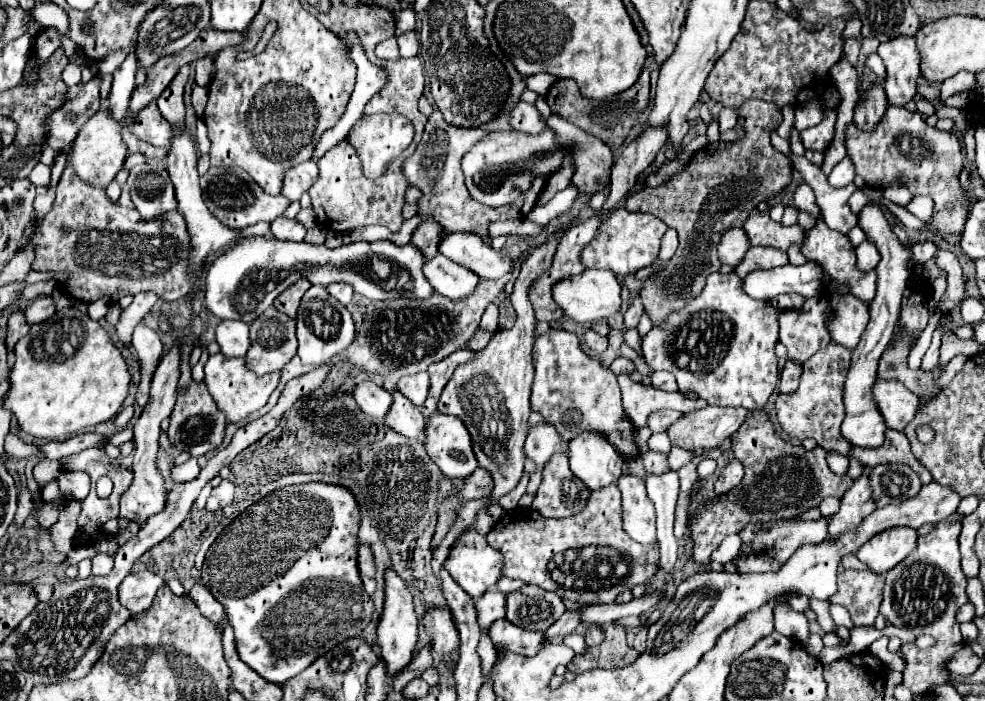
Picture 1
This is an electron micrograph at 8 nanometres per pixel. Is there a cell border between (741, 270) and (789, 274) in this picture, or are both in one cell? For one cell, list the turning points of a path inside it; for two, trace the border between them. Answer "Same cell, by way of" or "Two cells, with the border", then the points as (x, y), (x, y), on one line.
Two cells, with the border (741, 278), (744, 278), (749, 272), (758, 269), (773, 269), (774, 267), (787, 265), (789, 262)

